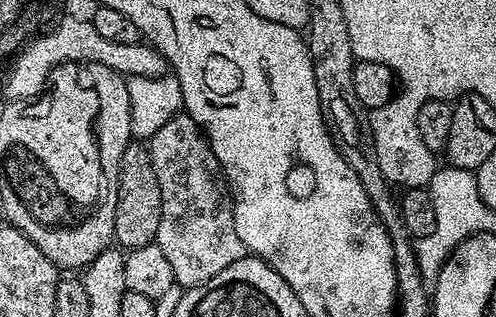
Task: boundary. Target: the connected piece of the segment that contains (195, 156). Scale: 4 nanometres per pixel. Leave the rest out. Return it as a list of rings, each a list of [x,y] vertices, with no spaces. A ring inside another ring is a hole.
[[[179,112],[171,120],[167,120],[163,128],[148,135],[147,145],[155,176],[159,180],[159,192],[163,196],[163,216],[159,220],[155,244],[163,248],[171,263],[174,283],[178,287],[203,286],[207,280],[211,280],[211,276],[219,276],[223,268],[235,264],[235,260],[244,258],[247,254],[243,240],[239,240],[239,232],[235,232],[233,195],[225,181],[225,171],[215,152],[209,147],[209,139],[205,137],[201,125],[190,114]]]

